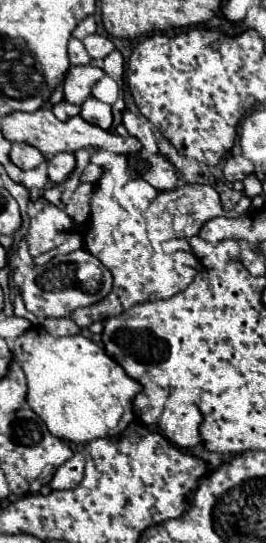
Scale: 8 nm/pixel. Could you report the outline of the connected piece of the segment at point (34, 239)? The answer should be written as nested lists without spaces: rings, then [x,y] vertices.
[[[48,204],[30,220],[30,230],[26,234],[26,242],[30,246],[30,254],[35,258],[52,249],[57,249],[70,234],[70,216]]]

